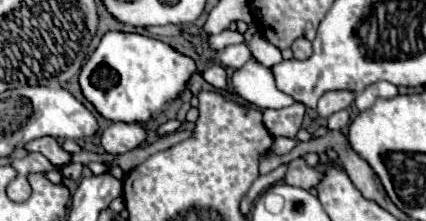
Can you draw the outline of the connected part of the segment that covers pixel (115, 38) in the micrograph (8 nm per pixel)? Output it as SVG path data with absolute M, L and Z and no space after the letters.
M106 32L80 72L80 88L88 102L112 122L146 122L152 112L174 100L194 74L196 66L188 56L182 56L168 44L140 36Z

